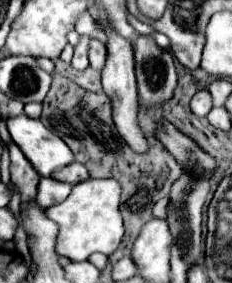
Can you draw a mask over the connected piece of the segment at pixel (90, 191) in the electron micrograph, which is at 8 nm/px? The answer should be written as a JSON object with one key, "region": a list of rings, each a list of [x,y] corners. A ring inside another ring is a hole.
{"region":[[[86,179],[72,187],[66,201],[44,209],[46,217],[58,223],[56,251],[70,261],[86,261],[92,253],[110,255],[122,241],[124,227],[120,215],[120,185],[114,179]]]}

